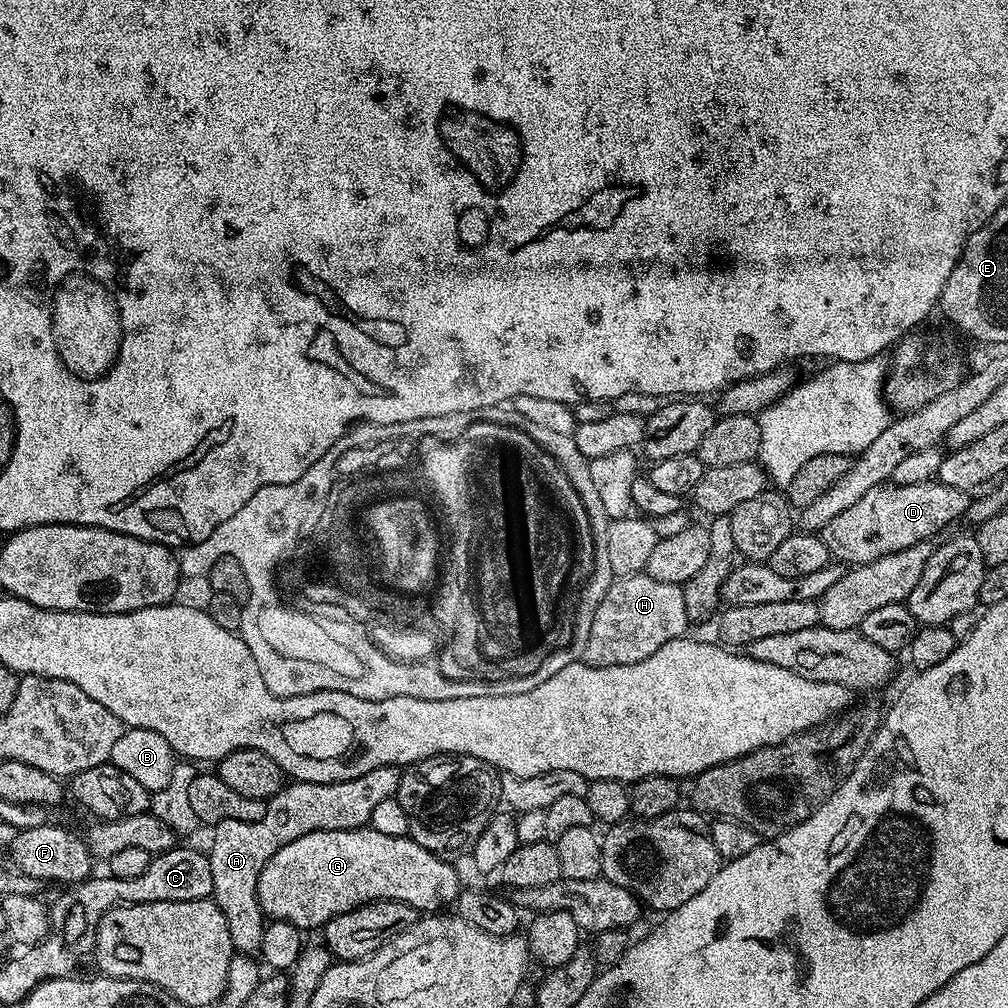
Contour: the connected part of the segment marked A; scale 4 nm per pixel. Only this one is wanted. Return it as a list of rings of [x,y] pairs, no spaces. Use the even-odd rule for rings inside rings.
[[[389,766],[387,768],[375,768],[366,774],[362,774],[353,780],[340,780],[336,784],[306,784],[303,782],[289,783],[277,796],[273,796],[271,800],[266,803],[266,814],[262,814],[262,818],[258,818],[258,822],[238,822],[237,820],[227,820],[221,824],[215,825],[211,829],[212,832],[212,849],[207,849],[206,855],[210,862],[210,874],[214,874],[214,886],[212,887],[211,899],[215,900],[216,905],[222,910],[222,914],[226,914],[226,922],[230,926],[230,942],[236,952],[247,952],[249,954],[259,953],[262,946],[262,936],[264,927],[266,925],[266,917],[262,906],[258,902],[258,878],[262,874],[262,870],[266,866],[266,862],[270,862],[270,858],[274,858],[274,854],[278,854],[278,850],[282,850],[282,846],[290,846],[290,842],[294,842],[294,838],[302,838],[302,834],[310,834],[318,830],[350,830],[351,828],[362,828],[368,824],[370,814],[374,814],[380,803],[393,799],[400,785],[401,769],[396,766]]]

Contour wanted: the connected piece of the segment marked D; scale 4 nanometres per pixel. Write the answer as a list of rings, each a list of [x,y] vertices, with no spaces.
[[[927,480],[918,486],[898,486],[891,482],[879,484],[874,490],[866,490],[854,506],[842,510],[836,518],[830,518],[818,535],[828,547],[828,555],[833,561],[845,566],[855,566],[874,562],[874,558],[882,558],[882,554],[894,554],[894,550],[906,550],[923,540],[939,537],[943,528],[948,528],[956,519],[963,517],[968,511],[969,493],[954,490],[954,486],[946,486],[936,480]]]

